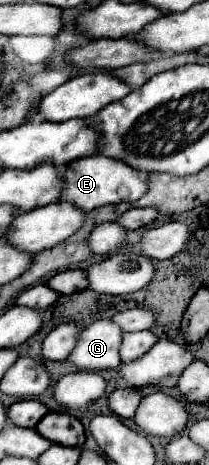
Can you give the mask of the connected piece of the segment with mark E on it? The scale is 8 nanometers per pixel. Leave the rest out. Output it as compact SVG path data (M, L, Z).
M97 153L91 157L81 157L63 169L63 189L59 201L67 201L81 211L93 211L97 207L119 201L137 201L139 197L143 197L145 191L147 191L147 175L143 171L131 169L121 161Z

